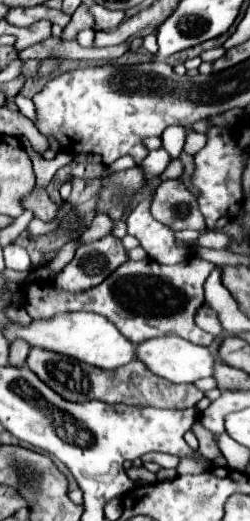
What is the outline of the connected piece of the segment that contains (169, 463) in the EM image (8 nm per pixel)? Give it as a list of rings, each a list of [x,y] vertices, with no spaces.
[[[147,453],[147,455],[143,455],[143,461],[153,461],[163,469],[175,469],[179,463],[179,459],[175,455],[167,455],[167,453]]]

